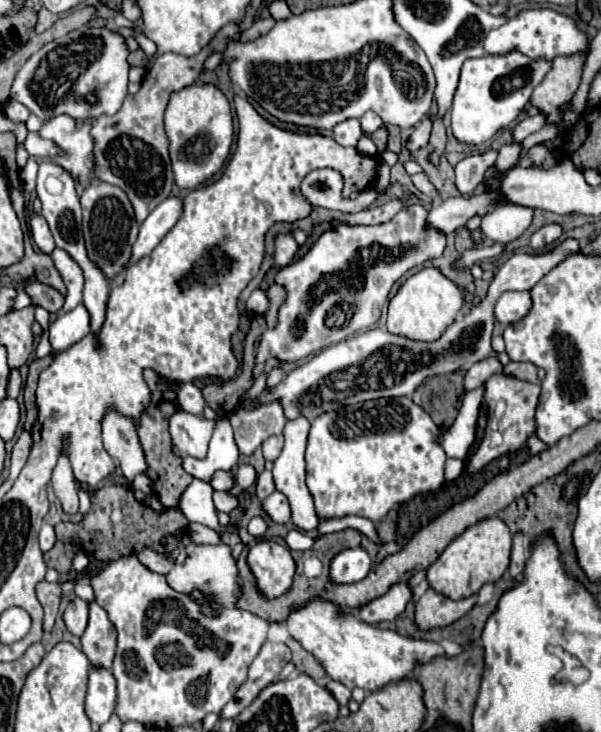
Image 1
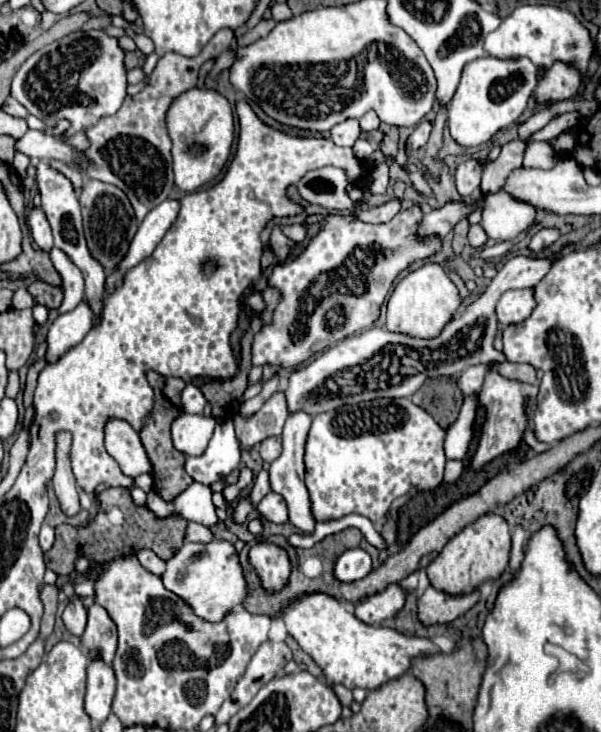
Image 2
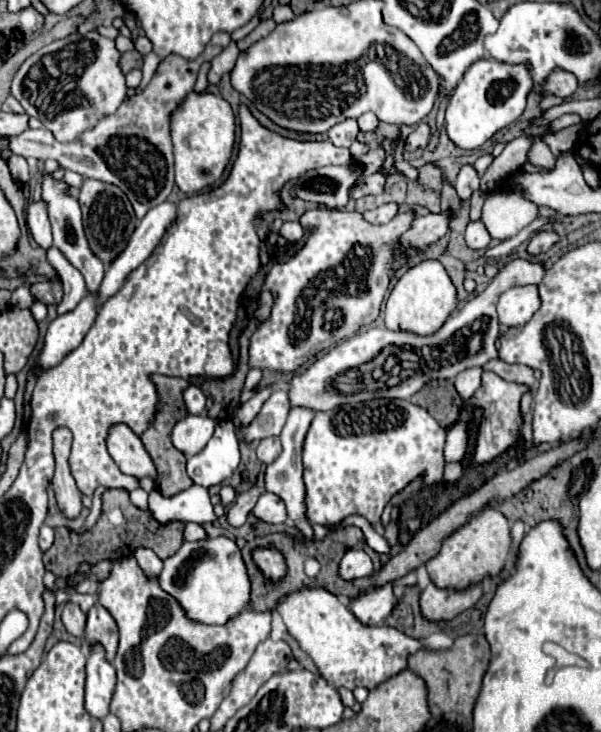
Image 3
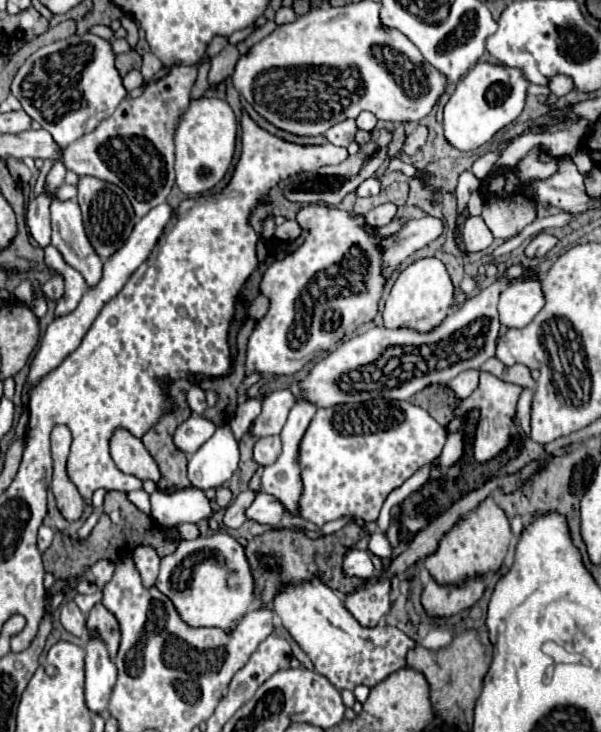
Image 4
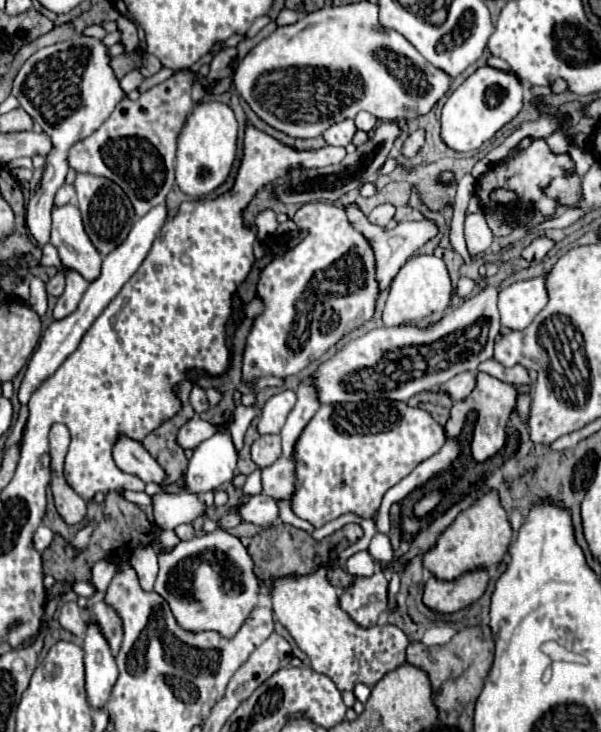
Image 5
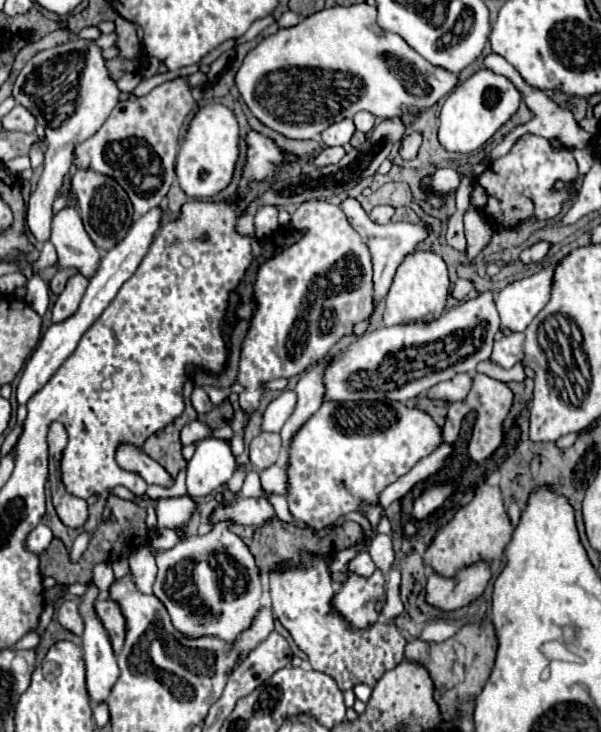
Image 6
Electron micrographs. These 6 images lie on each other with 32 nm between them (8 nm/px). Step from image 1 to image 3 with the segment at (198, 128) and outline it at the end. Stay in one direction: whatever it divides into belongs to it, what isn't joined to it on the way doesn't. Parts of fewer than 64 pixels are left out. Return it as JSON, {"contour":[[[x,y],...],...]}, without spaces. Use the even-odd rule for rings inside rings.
{"contour":[[[190,92],[184,106],[172,116],[172,140],[176,156],[176,184],[184,194],[198,194],[218,182],[232,158],[236,122],[230,104],[214,94]]]}

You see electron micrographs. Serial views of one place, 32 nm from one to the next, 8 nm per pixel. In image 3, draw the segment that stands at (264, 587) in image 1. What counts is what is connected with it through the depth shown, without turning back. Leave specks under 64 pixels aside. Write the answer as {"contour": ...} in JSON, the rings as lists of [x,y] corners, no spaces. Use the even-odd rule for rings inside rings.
{"contour":[[[256,548],[254,550],[254,560],[258,564],[258,568],[262,570],[262,574],[270,580],[276,582],[278,578],[282,578],[286,574],[286,564],[284,564],[284,556],[276,550],[268,550],[268,548]]]}

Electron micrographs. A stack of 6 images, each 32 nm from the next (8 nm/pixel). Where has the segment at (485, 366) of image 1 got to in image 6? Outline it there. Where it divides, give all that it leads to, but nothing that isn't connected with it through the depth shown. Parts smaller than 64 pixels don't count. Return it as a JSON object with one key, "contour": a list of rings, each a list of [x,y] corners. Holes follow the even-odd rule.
{"contour":[[[456,374],[454,378],[440,382],[438,386],[432,386],[426,392],[426,398],[434,398],[442,402],[458,402],[466,398],[466,394],[470,392],[470,386],[472,386],[472,378],[468,374]]]}

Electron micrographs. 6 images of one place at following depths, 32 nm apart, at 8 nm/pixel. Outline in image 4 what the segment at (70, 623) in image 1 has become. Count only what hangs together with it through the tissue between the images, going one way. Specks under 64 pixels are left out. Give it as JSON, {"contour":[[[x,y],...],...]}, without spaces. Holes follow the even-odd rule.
{"contour":[[[66,602],[60,610],[62,626],[74,636],[86,636],[86,616],[80,612],[76,602]]]}

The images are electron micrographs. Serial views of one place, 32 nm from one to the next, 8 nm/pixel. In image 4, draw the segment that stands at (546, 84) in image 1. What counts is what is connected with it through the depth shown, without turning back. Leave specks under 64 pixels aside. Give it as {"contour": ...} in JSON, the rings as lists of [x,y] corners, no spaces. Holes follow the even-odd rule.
{"contour":[[[554,76],[554,78],[550,80],[548,86],[550,86],[552,94],[556,94],[556,96],[564,96],[566,92],[572,90],[572,80],[566,78],[566,76]]]}

